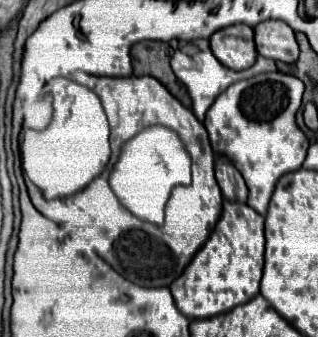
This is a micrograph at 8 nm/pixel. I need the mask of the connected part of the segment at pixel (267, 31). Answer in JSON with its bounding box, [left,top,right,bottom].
[255,21,299,63]

